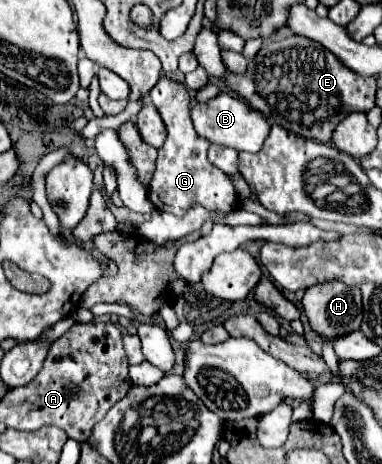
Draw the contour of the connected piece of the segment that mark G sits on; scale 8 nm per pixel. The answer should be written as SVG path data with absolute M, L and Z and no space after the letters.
M161 78L155 88L149 92L149 98L157 112L163 118L163 124L167 128L167 140L159 148L157 156L157 168L149 182L149 200L153 206L161 212L169 212L177 218L183 218L189 208L203 206L207 210L219 210L219 212L233 212L239 208L239 198L235 192L235 186L231 182L231 176L227 176L223 170L215 168L207 160L207 140L203 140L189 118L191 110L191 96L187 88L179 82L171 82L169 78Z

